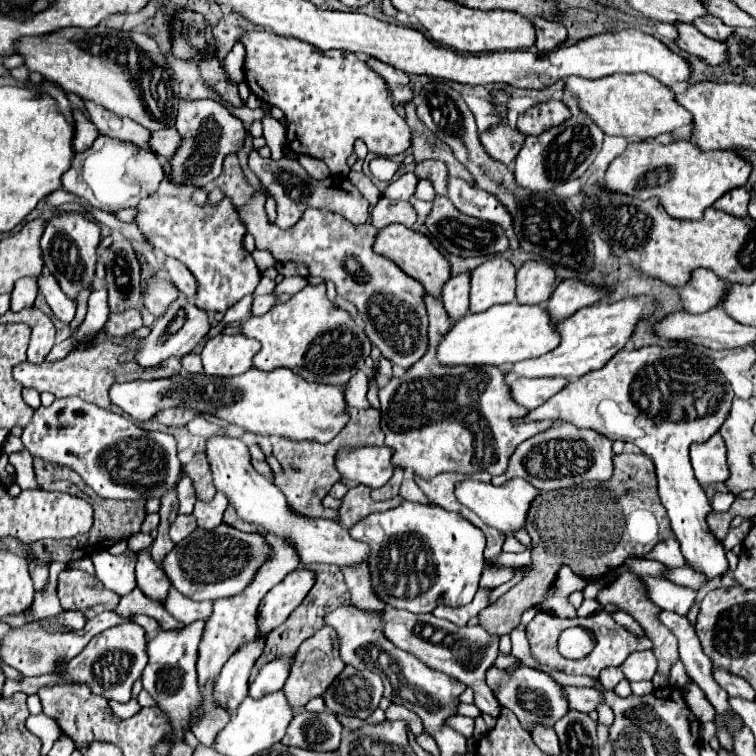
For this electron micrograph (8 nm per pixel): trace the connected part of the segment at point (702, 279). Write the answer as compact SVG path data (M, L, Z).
M694 269L690 281L680 287L680 305L686 313L700 313L716 307L728 283L710 269Z

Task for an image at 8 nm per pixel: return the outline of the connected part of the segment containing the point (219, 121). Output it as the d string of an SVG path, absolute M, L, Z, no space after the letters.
M182 99L180 109L176 115L176 129L182 135L180 151L170 159L170 179L174 183L204 187L206 183L212 183L220 171L222 161L228 153L238 153L244 147L246 129L244 123L234 117L224 105L212 99Z

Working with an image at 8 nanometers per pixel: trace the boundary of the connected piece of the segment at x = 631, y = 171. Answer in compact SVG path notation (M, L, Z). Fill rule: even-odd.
M632 141L628 143L626 151L610 163L604 175L604 187L614 191L624 191L638 199L658 197L664 209L668 211L668 215L676 219L702 219L702 213L706 207L710 207L714 201L724 197L728 191L736 187L744 187L748 183L750 173L752 173L752 163L734 151L702 153L702 151L696 151L696 147L692 147L688 141L672 141L668 145L660 145L656 141Z

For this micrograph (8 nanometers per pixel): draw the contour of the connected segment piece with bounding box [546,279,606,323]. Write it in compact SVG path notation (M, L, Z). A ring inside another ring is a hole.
M568 279L568 281L562 281L554 289L554 293L550 295L550 299L546 303L546 309L548 309L552 323L558 323L560 319L574 315L578 309L600 301L604 295L606 295L606 291L602 291L602 289L584 285L576 279Z

